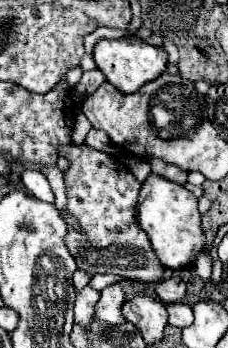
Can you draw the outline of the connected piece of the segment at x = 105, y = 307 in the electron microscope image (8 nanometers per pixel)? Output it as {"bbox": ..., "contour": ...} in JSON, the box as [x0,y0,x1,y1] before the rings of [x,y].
{"bbox":[94,284,126,326],"contour":[[[112,284],[112,286],[106,286],[102,292],[100,292],[100,300],[96,302],[96,308],[94,308],[94,318],[104,324],[104,326],[118,326],[122,324],[126,318],[122,316],[120,308],[122,308],[122,302],[124,302],[124,292],[118,284]]]}

